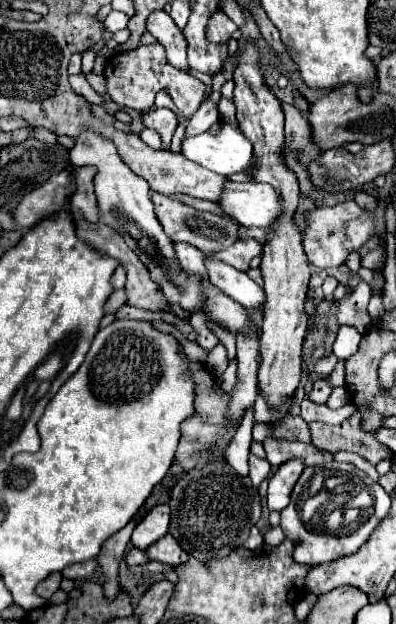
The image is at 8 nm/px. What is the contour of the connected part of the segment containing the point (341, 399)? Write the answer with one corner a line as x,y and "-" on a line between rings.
344,386
334,388
334,392
332,392
330,398
328,398
328,406
330,406
332,410
336,410
336,408
348,404
348,402
350,402
350,394
348,394
348,390
346,390

